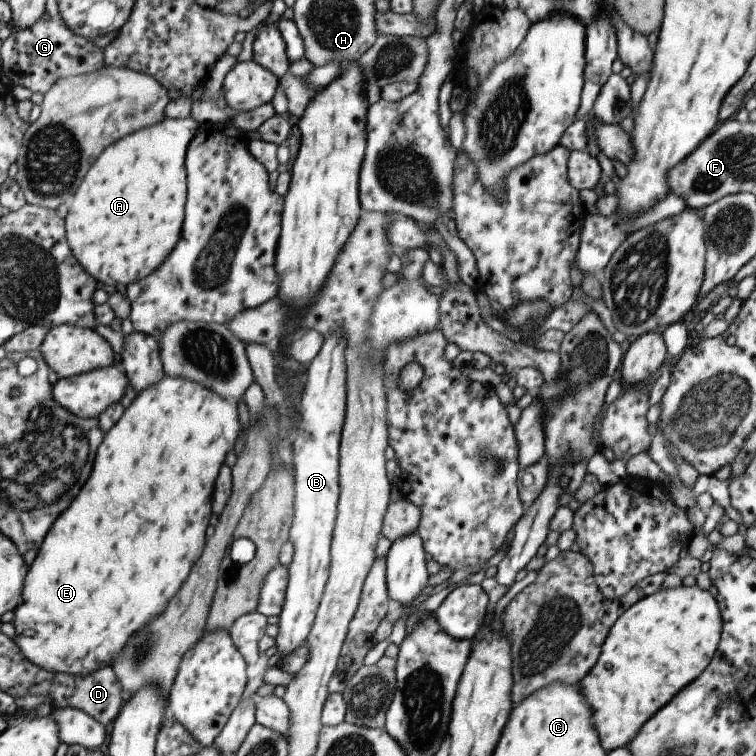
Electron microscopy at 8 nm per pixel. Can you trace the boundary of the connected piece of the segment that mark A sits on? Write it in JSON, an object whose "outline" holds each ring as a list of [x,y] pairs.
{"outline":[[[190,116],[184,119],[167,119],[163,118],[157,124],[139,129],[134,133],[121,137],[119,140],[109,144],[93,162],[93,166],[87,170],[83,182],[79,183],[77,190],[73,193],[72,200],[68,207],[68,214],[64,218],[64,235],[66,238],[69,252],[75,257],[80,267],[85,273],[91,275],[96,282],[103,286],[117,286],[123,284],[127,286],[129,283],[138,281],[157,270],[161,263],[169,256],[173,247],[177,244],[181,234],[181,225],[184,217],[184,202],[186,201],[186,172],[184,167],[185,153],[189,141],[195,136],[197,130],[203,127]]]}

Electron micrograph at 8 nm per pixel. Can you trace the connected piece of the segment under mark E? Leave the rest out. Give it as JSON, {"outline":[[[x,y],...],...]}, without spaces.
{"outline":[[[165,375],[156,385],[147,387],[144,391],[136,394],[133,402],[129,404],[129,412],[125,408],[119,422],[105,434],[103,442],[97,448],[95,464],[91,470],[91,476],[83,484],[81,492],[75,496],[75,500],[65,508],[59,518],[53,522],[49,534],[42,540],[39,552],[25,573],[23,588],[21,588],[21,602],[11,611],[13,618],[11,623],[14,628],[12,641],[17,645],[23,658],[31,664],[46,671],[63,673],[65,675],[79,676],[88,675],[94,670],[106,667],[120,656],[128,641],[131,632],[137,632],[161,610],[165,610],[167,602],[179,590],[181,582],[189,574],[193,562],[199,558],[205,542],[205,528],[211,516],[211,492],[213,492],[213,480],[217,476],[219,466],[223,464],[223,458],[227,450],[231,448],[233,440],[237,436],[237,410],[233,404],[221,400],[211,390],[199,386],[199,384],[187,379],[175,378]]]}

